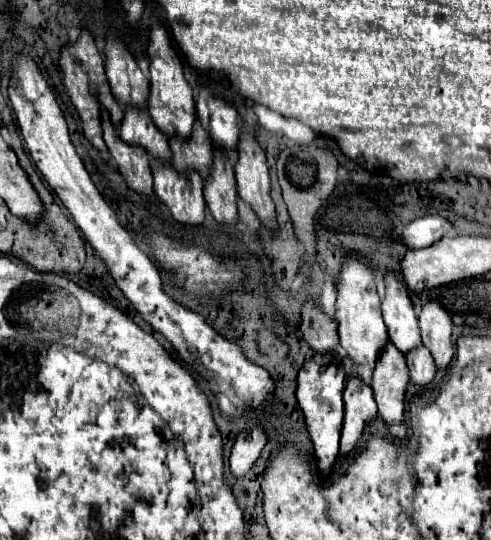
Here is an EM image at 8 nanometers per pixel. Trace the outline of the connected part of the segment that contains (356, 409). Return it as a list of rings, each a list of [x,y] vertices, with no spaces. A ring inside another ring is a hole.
[[[350,377],[344,389],[344,427],[340,439],[340,451],[350,453],[358,439],[364,433],[364,427],[370,425],[376,417],[376,401],[372,387],[366,385],[360,377]]]

